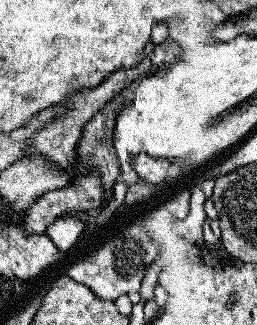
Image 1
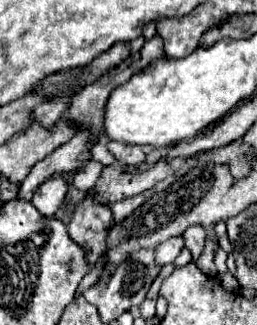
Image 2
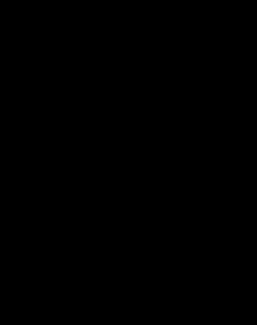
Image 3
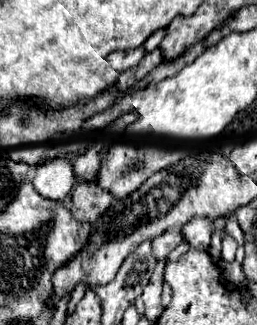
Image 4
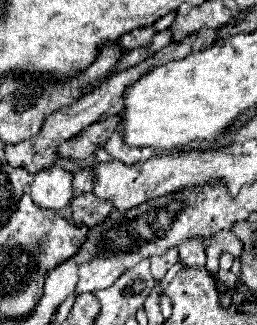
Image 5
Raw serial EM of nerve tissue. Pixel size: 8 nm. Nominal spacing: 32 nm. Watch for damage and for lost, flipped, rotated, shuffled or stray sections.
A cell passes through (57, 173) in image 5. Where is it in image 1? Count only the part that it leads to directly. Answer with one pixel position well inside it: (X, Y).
(66, 234)

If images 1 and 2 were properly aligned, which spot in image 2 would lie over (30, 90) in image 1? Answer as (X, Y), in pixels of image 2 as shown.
(23, 60)

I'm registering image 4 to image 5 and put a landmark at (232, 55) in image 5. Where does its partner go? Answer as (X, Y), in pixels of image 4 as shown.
(226, 58)

